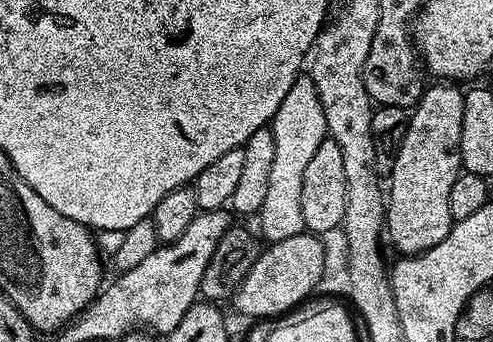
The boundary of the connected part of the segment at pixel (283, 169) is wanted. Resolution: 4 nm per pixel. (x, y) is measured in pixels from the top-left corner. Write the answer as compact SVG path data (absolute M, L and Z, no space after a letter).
M311 80L301 81L286 92L286 100L282 100L272 118L270 129L274 136L274 164L270 168L270 184L266 184L266 200L258 215L263 241L268 244L290 240L290 236L298 236L306 230L302 216L302 180L318 148L330 134L318 88L314 88Z

